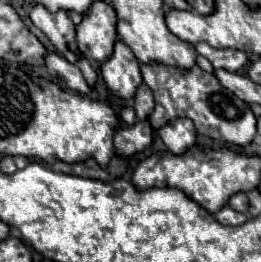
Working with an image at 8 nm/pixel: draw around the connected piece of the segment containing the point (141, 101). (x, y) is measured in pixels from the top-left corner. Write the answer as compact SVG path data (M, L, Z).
M141 83L141 85L137 87L137 93L135 93L133 101L135 101L137 119L147 119L147 115L151 113L151 109L153 109L153 105L155 105L153 91L151 91L151 89L149 89L145 83Z

